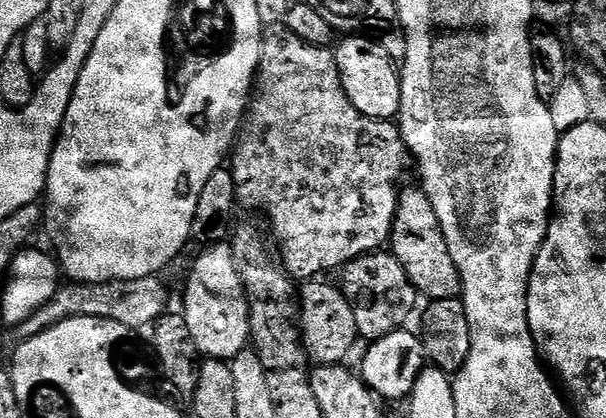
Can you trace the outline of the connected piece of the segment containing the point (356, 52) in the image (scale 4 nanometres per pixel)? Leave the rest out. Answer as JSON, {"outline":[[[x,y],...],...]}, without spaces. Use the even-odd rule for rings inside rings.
{"outline":[[[350,33],[343,39],[346,40],[342,44],[337,44],[334,60],[340,73],[340,81],[344,85],[344,93],[348,93],[348,101],[352,101],[352,105],[356,105],[356,109],[360,109],[364,117],[393,120],[400,109],[402,80],[399,68],[390,60],[393,59],[391,52],[379,40],[378,43],[374,40],[377,38],[367,37],[362,33]]]}

